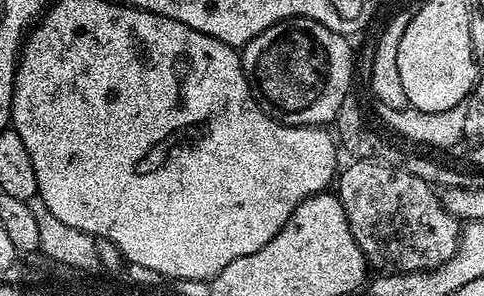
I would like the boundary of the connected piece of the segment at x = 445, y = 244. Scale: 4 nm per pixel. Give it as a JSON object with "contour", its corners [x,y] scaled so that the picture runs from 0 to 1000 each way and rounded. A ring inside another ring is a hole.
{"contour":[[[729,537],[723,564],[707,561],[692,605],[692,655],[709,693],[709,720],[717,720],[717,760],[725,760],[725,787],[742,828],[742,841],[754,861],[754,885],[773,919],[810,922],[816,916],[888,916],[921,889],[932,868],[940,868],[940,841],[952,811],[955,757],[911,686],[911,662],[882,611],[841,584],[824,557],[806,557],[793,544],[775,537]]]}

